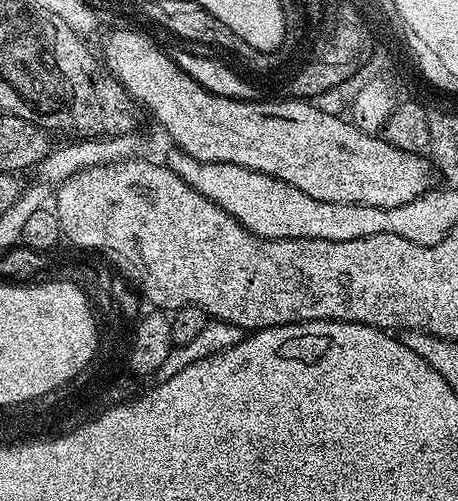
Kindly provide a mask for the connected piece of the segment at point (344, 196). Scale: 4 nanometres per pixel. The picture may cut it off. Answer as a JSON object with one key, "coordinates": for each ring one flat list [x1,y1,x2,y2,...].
{"coordinates":[[116,30,104,42,104,54,102,61,107,66,110,73,124,85,124,91,130,95,141,107,144,106,160,121,160,126,173,138,175,149,186,152,194,156,194,160,206,160,207,162,225,162,226,164,238,164,242,168,257,170,263,174,274,176,302,192,306,196,314,196,314,200,326,200,327,202,349,202,350,204,366,204,367,206,377,206,378,208,398,208,398,204,410,204,418,196,422,196,427,190,433,189,432,174,434,167,432,162,422,155,415,152,406,152,403,145,396,145,377,136,367,129,355,126,352,122,347,122,344,118,339,118,336,114,331,114,328,110,319,110,308,100,275,100,276,102,262,102,263,100,248,101,246,99,227,98,226,96,216,95,212,91,207,91,202,85,198,84,175,63,173,55,167,50,160,50,160,46,152,38,147,38,144,34,139,34,136,30]]}

